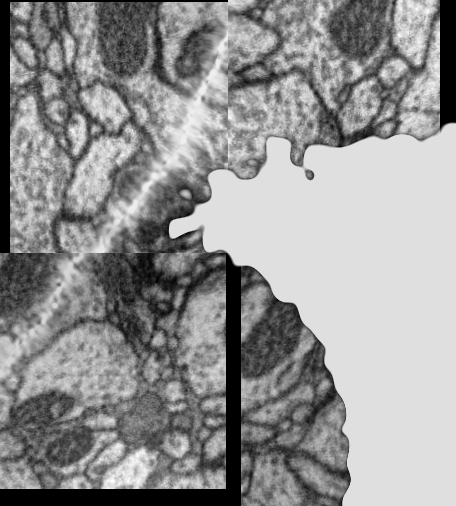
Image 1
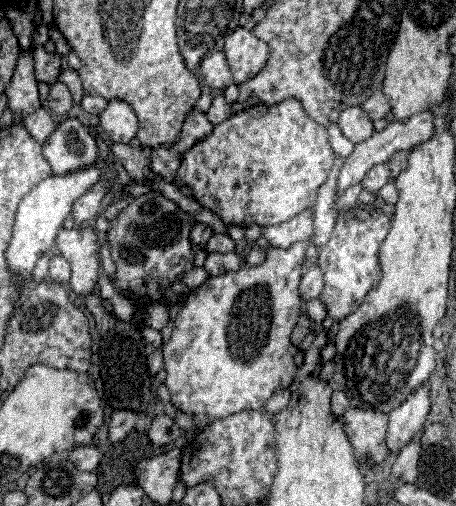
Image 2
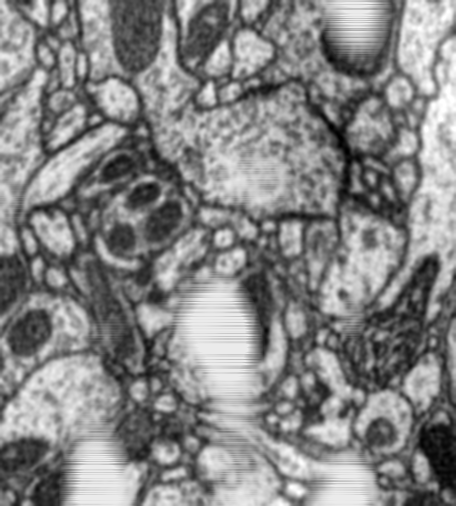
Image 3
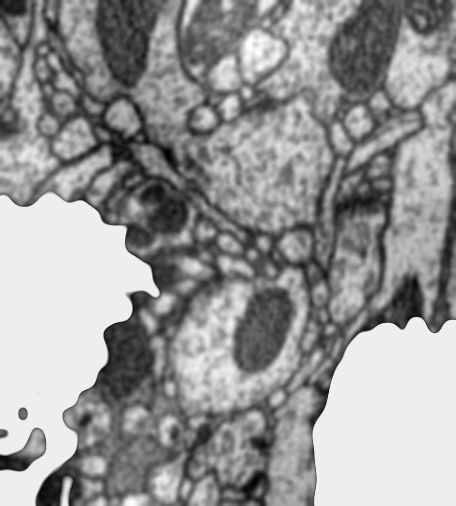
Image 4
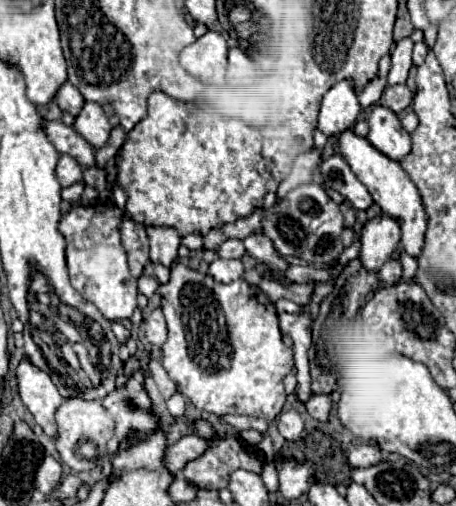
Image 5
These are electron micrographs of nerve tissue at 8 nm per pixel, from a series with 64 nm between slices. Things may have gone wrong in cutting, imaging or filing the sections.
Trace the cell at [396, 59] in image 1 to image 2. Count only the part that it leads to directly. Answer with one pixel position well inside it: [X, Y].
[377, 107]

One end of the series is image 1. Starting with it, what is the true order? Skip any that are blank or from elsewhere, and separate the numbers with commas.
1, 3, 5, 4, 2

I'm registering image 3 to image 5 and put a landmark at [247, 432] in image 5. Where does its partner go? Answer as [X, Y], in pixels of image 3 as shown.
[210, 413]

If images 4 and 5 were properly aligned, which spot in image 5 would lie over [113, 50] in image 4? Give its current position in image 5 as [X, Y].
[343, 34]

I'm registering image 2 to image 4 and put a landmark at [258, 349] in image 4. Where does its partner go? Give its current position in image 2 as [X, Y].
[247, 346]

